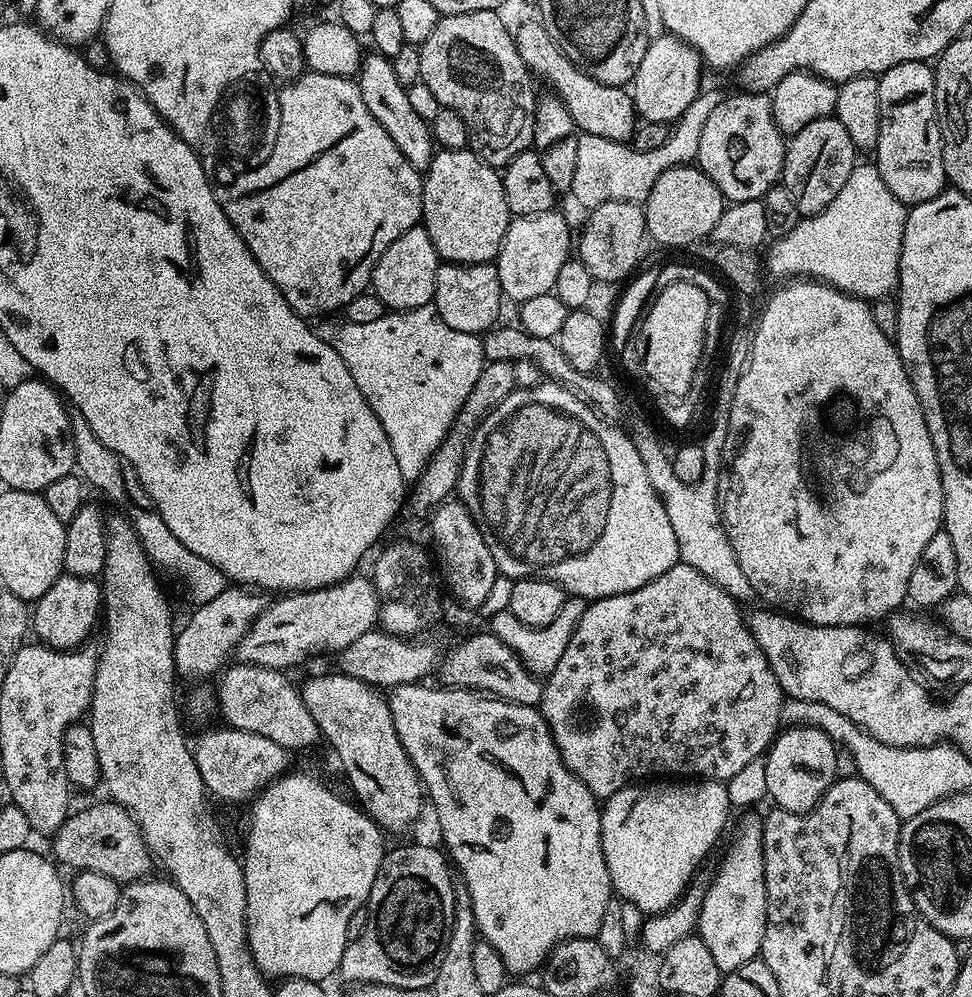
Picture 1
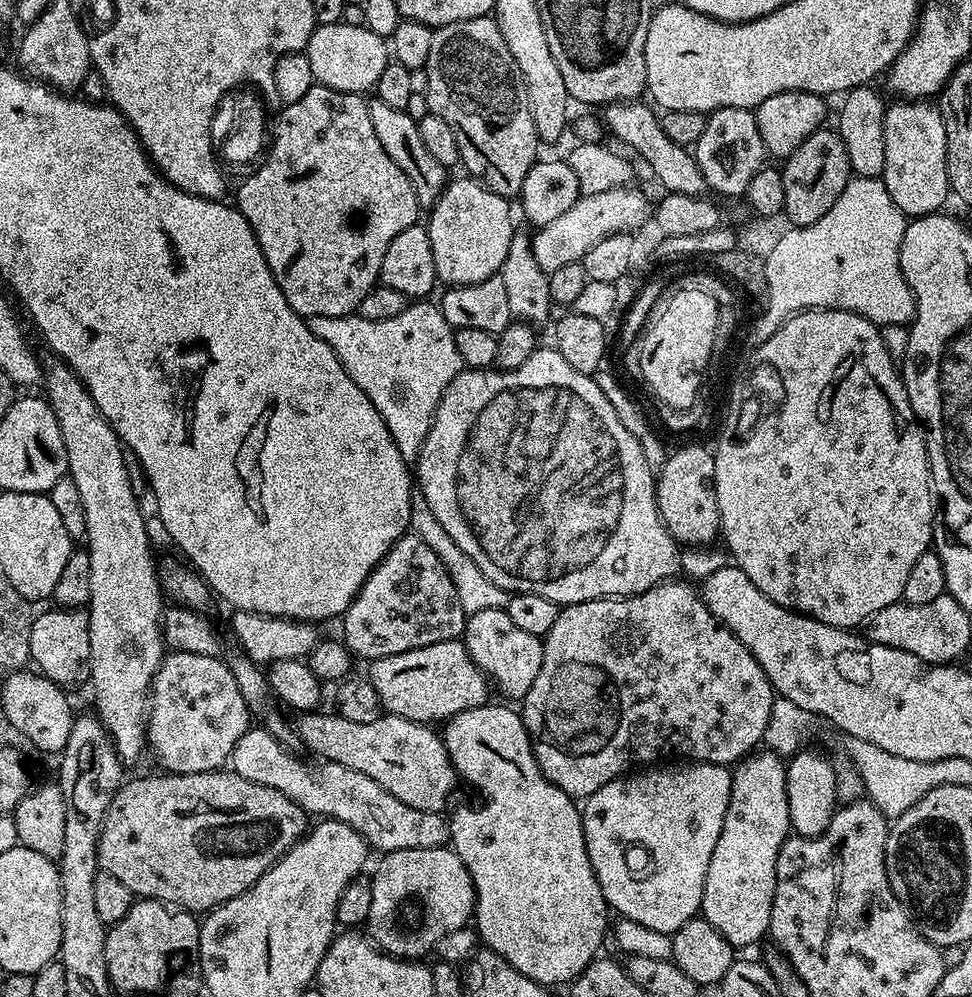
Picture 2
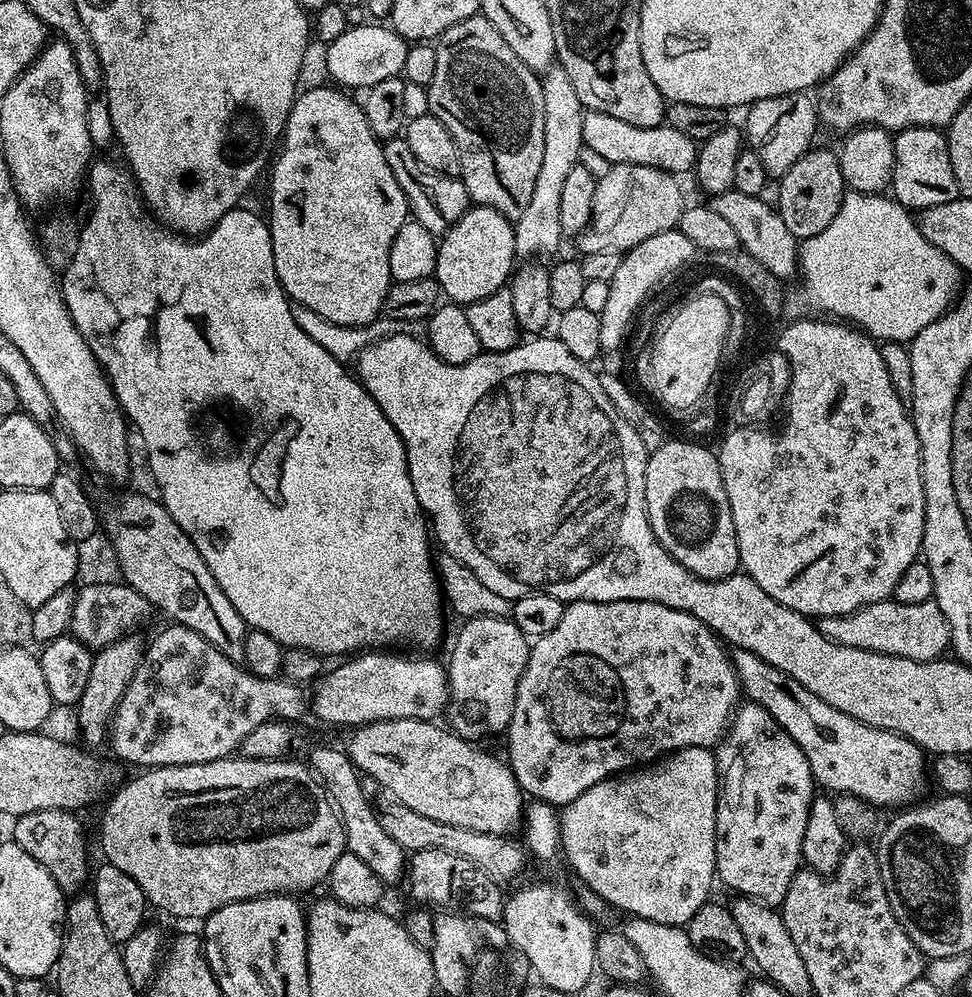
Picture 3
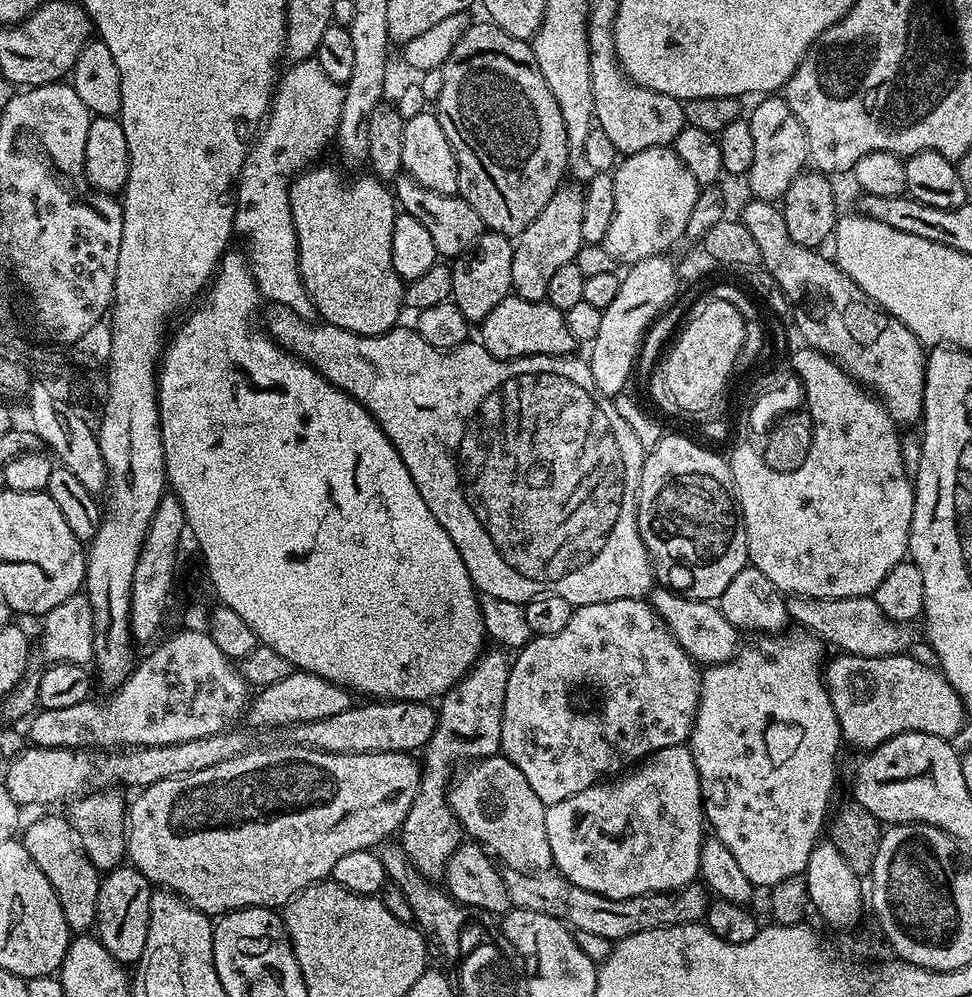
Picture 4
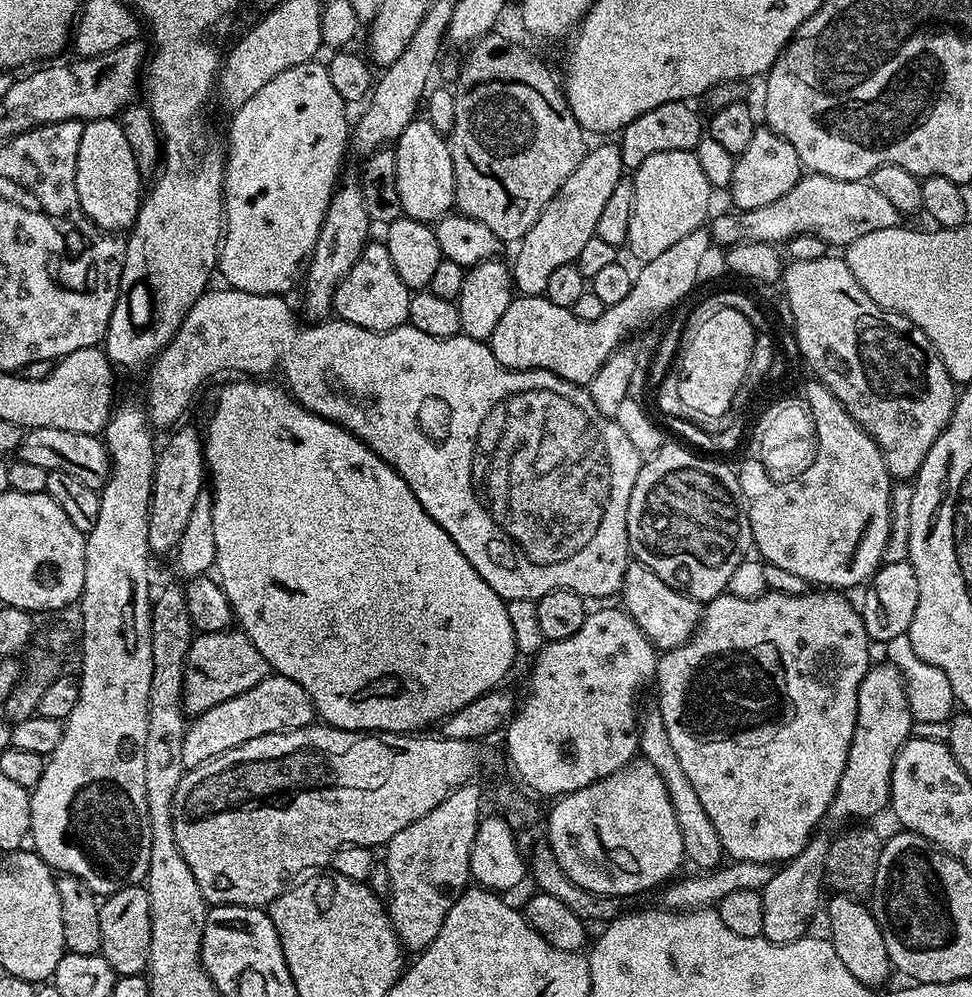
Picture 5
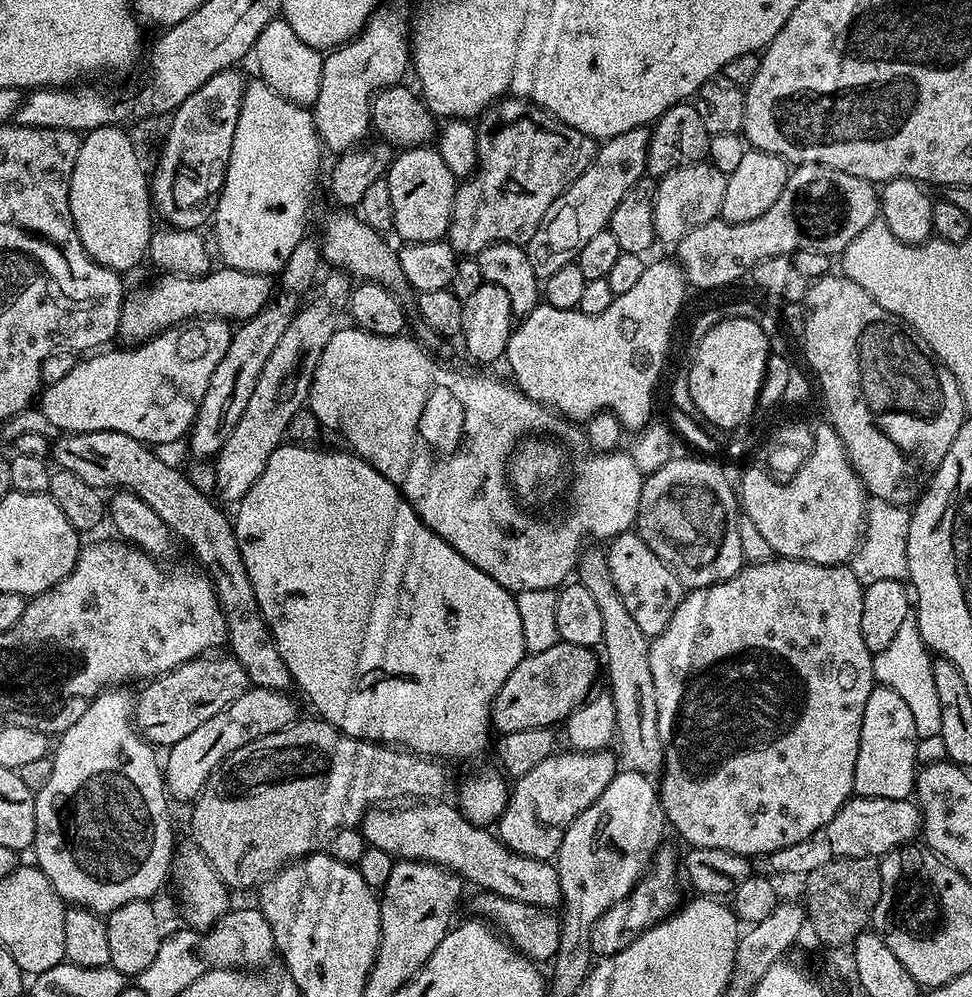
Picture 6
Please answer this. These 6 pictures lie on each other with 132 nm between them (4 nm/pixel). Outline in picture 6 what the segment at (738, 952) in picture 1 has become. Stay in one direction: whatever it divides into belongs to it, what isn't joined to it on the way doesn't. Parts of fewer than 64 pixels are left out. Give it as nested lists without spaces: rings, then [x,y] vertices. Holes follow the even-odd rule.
[[[773,558],[761,564],[748,564],[728,580],[720,584],[711,584],[708,588],[691,589],[680,599],[678,610],[670,618],[666,630],[650,640],[650,674],[654,674],[654,691],[658,697],[658,724],[672,724],[672,712],[676,712],[676,700],[680,700],[680,684],[684,684],[684,676],[692,672],[692,668],[700,668],[700,664],[708,664],[708,660],[716,660],[716,656],[724,656],[724,652],[736,652],[736,648],[748,648],[748,644],[764,644],[764,648],[776,648],[776,652],[784,652],[800,672],[804,672],[804,680],[808,680],[808,716],[800,720],[800,728],[784,740],[784,744],[776,744],[776,748],[768,748],[768,752],[756,752],[756,756],[744,756],[744,760],[732,760],[728,768],[720,768],[712,780],[704,780],[704,784],[688,784],[688,780],[680,780],[680,772],[672,772],[672,776],[662,776],[658,784],[660,805],[664,808],[667,823],[680,831],[686,845],[692,848],[714,847],[718,850],[732,851],[736,855],[749,858],[763,858],[774,850],[782,850],[786,846],[794,846],[794,842],[802,842],[802,838],[810,838],[818,826],[826,826],[834,814],[853,795],[854,766],[858,762],[858,742],[862,730],[862,710],[866,710],[866,698],[870,698],[874,687],[872,675],[873,652],[866,646],[862,638],[862,598],[865,586],[860,584],[851,567],[843,564],[815,564],[805,560],[785,560]]]

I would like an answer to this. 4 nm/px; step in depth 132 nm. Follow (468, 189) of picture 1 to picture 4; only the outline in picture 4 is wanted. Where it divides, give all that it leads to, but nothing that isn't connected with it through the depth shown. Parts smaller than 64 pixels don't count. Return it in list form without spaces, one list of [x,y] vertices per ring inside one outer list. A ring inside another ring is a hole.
[[[485,230],[475,244],[463,252],[461,256],[455,257],[452,264],[454,274],[454,286],[452,287],[453,304],[466,314],[470,322],[479,322],[502,302],[512,292],[512,249],[513,241],[501,234],[501,232],[490,232]]]

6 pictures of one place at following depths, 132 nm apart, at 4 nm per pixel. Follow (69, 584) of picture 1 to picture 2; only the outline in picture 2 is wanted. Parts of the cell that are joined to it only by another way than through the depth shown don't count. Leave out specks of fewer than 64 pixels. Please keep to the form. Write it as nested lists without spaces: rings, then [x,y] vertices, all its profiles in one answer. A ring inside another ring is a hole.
[[[63,606],[57,612],[44,612],[35,617],[30,630],[30,660],[41,676],[53,680],[65,690],[71,690],[75,684],[85,683],[89,675],[90,630],[87,611]]]

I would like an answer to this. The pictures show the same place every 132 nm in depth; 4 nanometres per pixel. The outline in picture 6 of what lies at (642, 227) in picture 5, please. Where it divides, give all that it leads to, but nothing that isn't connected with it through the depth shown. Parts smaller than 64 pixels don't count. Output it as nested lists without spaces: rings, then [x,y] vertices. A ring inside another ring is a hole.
[[[711,162],[687,164],[659,177],[654,198],[654,230],[657,241],[665,240],[669,246],[675,246],[683,236],[690,234],[690,230],[717,219],[722,197],[726,195],[727,181],[727,175],[716,169]]]

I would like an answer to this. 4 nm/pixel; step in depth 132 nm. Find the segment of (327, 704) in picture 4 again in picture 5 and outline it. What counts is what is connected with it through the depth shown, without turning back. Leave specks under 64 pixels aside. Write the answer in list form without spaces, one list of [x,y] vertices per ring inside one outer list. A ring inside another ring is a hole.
[[[270,674],[258,686],[250,686],[246,694],[238,694],[218,706],[210,706],[201,716],[195,717],[188,725],[188,733],[182,742],[182,762],[185,769],[196,768],[218,754],[250,738],[262,738],[262,734],[289,732],[304,728],[313,723],[316,708],[310,694],[290,678],[279,674]]]

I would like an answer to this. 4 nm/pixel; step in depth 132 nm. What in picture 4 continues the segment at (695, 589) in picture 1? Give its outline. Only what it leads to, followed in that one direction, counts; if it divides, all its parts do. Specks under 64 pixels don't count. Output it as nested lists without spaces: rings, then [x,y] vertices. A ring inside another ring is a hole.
[[[647,599],[581,604],[573,611],[570,622],[566,622],[566,626],[562,626],[562,630],[558,630],[558,634],[533,636],[523,648],[515,653],[515,656],[511,661],[506,678],[500,752],[526,776],[531,789],[538,794],[538,798],[544,805],[562,802],[566,798],[586,790],[601,778],[623,773],[629,766],[643,761],[653,752],[675,744],[684,744],[692,734],[692,723],[696,720],[696,707],[700,701],[701,673],[698,671],[696,661],[689,658],[686,650],[682,650],[682,646],[678,646],[674,634],[670,634],[666,622],[662,622],[662,618],[652,609],[652,605]]]

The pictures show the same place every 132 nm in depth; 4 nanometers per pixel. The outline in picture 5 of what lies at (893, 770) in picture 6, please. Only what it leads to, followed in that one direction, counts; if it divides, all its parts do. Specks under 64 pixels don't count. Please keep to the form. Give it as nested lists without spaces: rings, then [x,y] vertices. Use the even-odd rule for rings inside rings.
[[[887,662],[873,663],[862,678],[862,686],[858,686],[856,729],[846,758],[846,770],[842,770],[836,797],[828,807],[829,821],[848,820],[851,816],[876,816],[889,807],[894,758],[900,745],[909,739],[911,728],[914,728],[914,721],[899,670]]]

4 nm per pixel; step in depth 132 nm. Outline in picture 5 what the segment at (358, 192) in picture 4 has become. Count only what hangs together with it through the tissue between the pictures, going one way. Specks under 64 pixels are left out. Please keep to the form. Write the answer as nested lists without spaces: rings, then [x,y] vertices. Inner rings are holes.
[[[370,242],[364,247],[346,278],[336,287],[332,306],[339,319],[366,330],[389,332],[408,323],[410,289],[398,278],[398,270],[390,262],[390,250],[383,242]]]

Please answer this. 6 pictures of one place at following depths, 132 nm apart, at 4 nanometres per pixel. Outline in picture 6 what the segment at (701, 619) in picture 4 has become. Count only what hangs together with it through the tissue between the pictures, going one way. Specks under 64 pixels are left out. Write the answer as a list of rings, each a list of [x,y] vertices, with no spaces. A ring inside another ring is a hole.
[[[634,530],[613,536],[606,551],[610,574],[614,574],[614,586],[618,586],[618,594],[622,594],[622,602],[626,610],[630,610],[634,622],[638,622],[642,634],[650,638],[662,634],[674,610],[678,610],[680,599],[686,594],[680,579],[664,565],[658,554],[654,554],[654,550],[650,550],[650,546],[646,546],[646,542],[642,542]]]

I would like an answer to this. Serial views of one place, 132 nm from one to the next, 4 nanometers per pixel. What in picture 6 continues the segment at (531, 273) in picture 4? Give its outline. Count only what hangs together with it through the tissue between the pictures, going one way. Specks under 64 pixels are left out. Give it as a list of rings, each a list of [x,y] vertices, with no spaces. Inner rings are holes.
[[[642,127],[626,130],[626,134],[618,134],[603,141],[597,147],[596,157],[590,162],[590,166],[586,166],[586,170],[582,170],[582,174],[578,174],[578,178],[574,178],[572,185],[562,195],[554,198],[550,210],[546,210],[546,218],[542,218],[538,230],[534,230],[534,238],[530,238],[530,242],[526,246],[530,266],[534,266],[534,274],[539,276],[541,281],[550,278],[550,274],[554,274],[554,270],[573,263],[576,255],[582,250],[582,246],[586,246],[586,241],[594,238],[594,234],[607,229],[618,202],[622,202],[622,198],[626,198],[628,191],[639,180],[645,179],[648,166],[648,143],[651,137],[651,131],[647,127]]]

